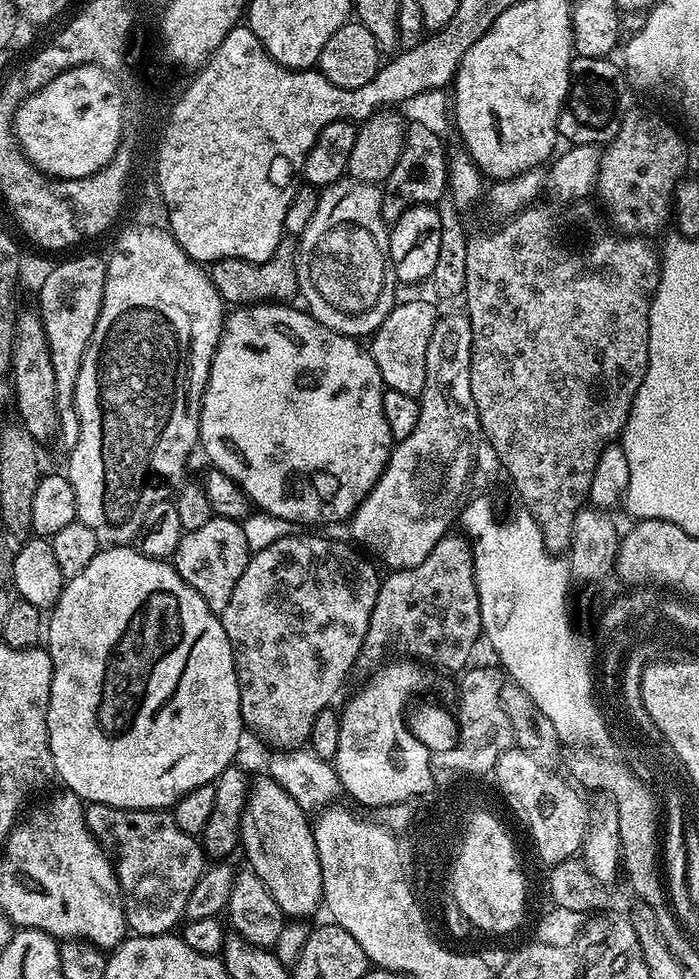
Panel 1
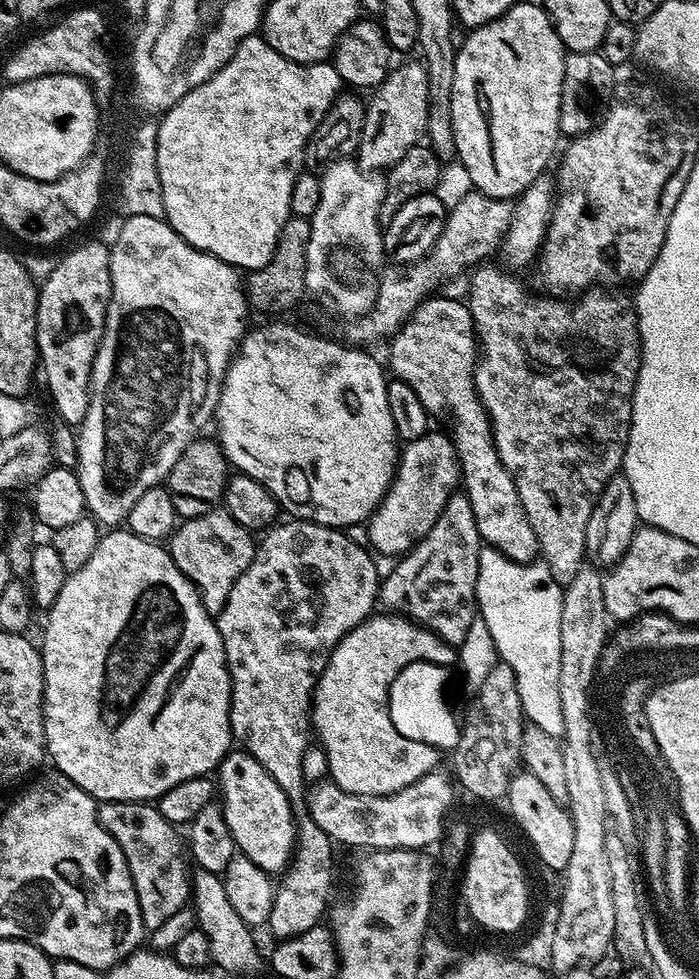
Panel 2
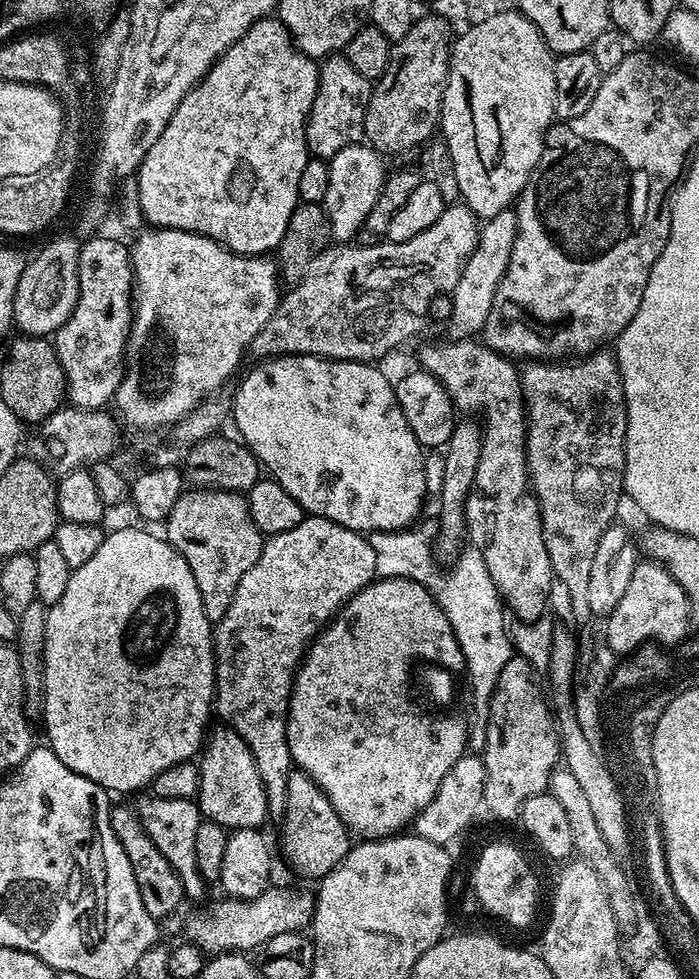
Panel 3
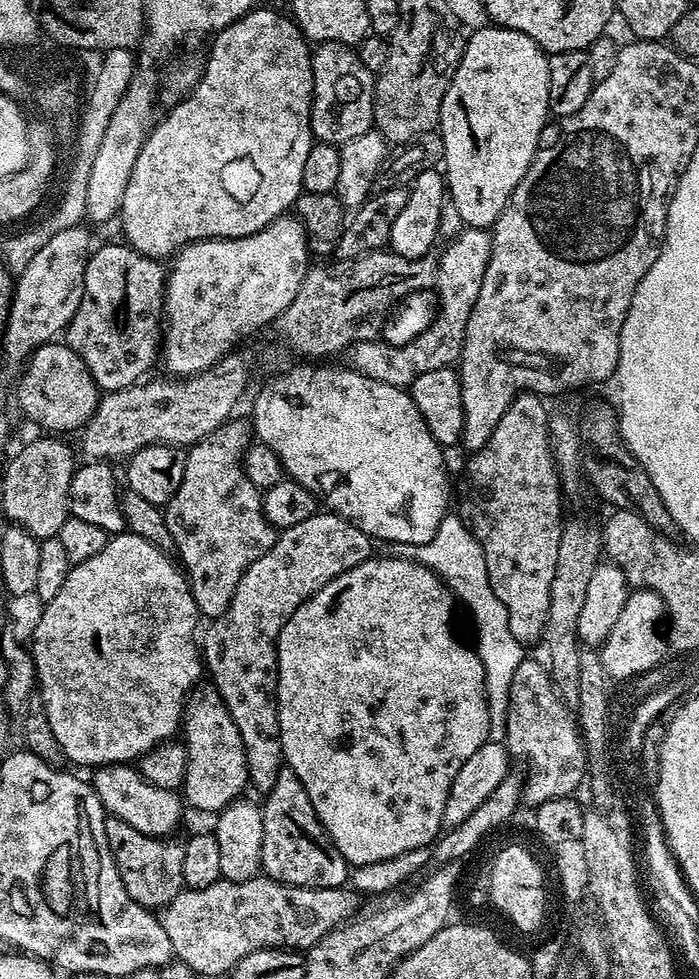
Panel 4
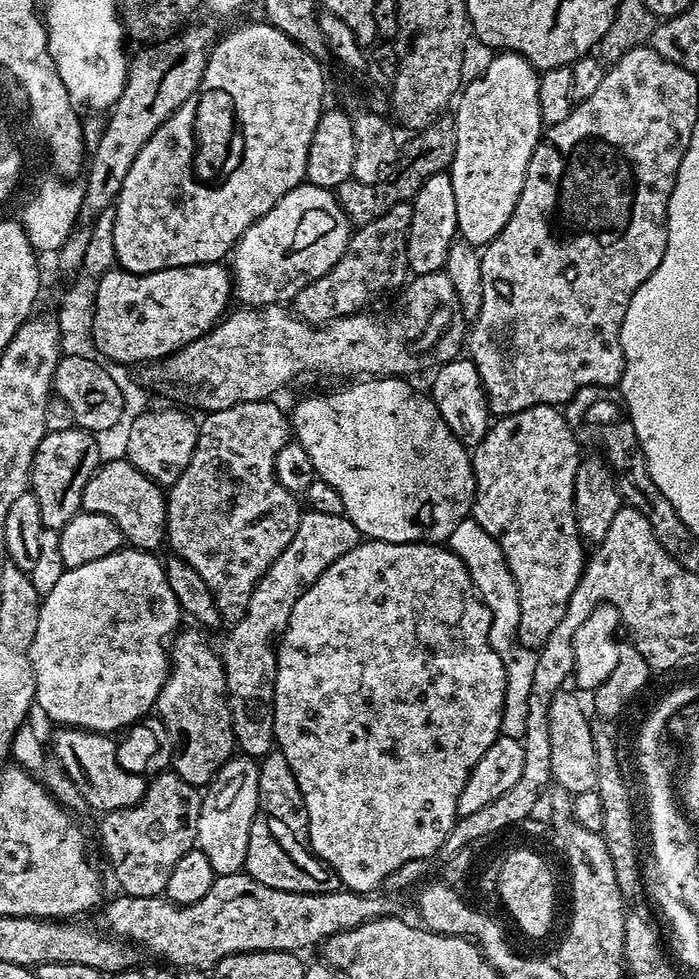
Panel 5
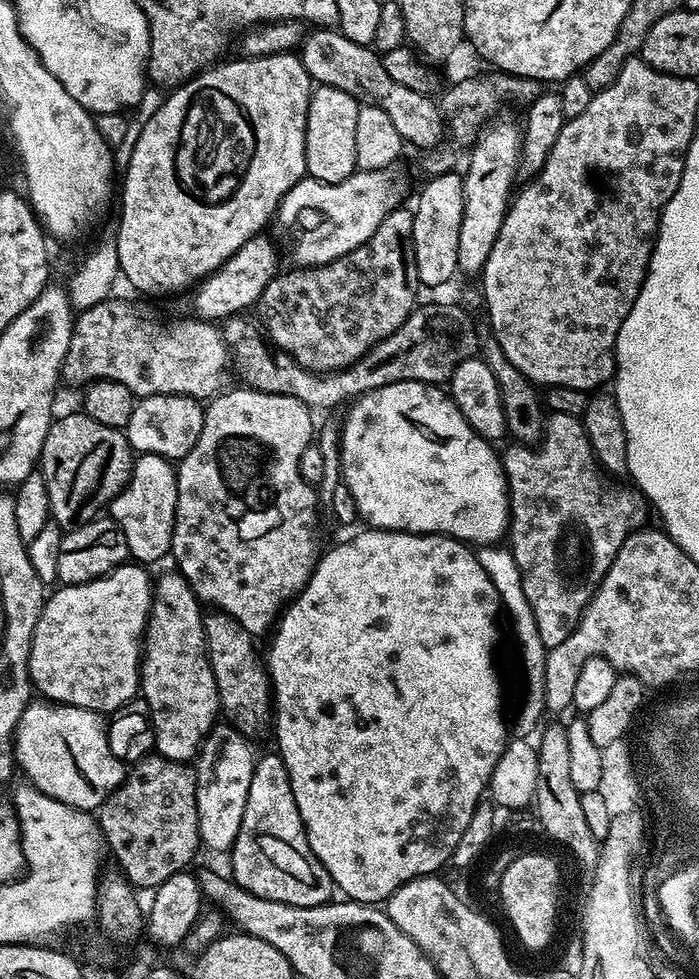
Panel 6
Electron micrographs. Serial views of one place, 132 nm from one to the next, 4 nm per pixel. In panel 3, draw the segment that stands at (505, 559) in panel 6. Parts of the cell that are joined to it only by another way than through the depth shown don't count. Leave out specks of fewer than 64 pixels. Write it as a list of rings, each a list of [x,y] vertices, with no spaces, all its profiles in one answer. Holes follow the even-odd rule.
[[[416,530],[374,532],[368,536],[370,546],[374,546],[376,575],[380,578],[397,576],[416,580],[431,592],[440,609],[446,614],[450,630],[464,655],[464,668],[466,673],[468,672],[468,684],[472,687],[472,708],[480,722],[487,721],[488,703],[492,701],[498,674],[502,674],[502,666],[506,666],[506,662],[514,654],[509,629],[504,629],[506,612],[502,607],[500,595],[477,548],[465,547],[451,561],[452,569],[443,572],[439,568],[441,565],[434,555],[429,537],[427,540],[412,531]]]

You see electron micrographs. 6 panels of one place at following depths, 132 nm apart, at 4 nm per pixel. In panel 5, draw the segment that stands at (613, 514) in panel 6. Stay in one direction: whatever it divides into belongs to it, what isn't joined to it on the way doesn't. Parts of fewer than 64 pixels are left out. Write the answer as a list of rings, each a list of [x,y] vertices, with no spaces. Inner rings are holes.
[[[539,404],[538,406],[530,406],[521,412],[515,412],[513,416],[497,419],[489,427],[486,438],[482,438],[479,446],[471,449],[470,455],[472,457],[472,473],[476,479],[476,497],[472,500],[471,519],[476,520],[478,526],[482,526],[482,530],[486,530],[486,534],[490,534],[490,538],[494,538],[498,542],[498,546],[502,546],[502,554],[506,558],[506,566],[510,566],[510,574],[514,578],[516,589],[518,590],[518,602],[520,603],[518,638],[522,642],[522,646],[538,650],[544,645],[546,638],[550,638],[550,630],[554,630],[554,626],[558,626],[558,622],[562,622],[562,614],[566,614],[566,606],[570,602],[570,594],[574,594],[574,590],[584,573],[586,563],[586,551],[584,552],[584,548],[586,549],[586,544],[576,525],[576,515],[572,505],[574,474],[578,474],[578,466],[582,459],[582,445],[570,430],[567,415],[559,407],[550,404]]]

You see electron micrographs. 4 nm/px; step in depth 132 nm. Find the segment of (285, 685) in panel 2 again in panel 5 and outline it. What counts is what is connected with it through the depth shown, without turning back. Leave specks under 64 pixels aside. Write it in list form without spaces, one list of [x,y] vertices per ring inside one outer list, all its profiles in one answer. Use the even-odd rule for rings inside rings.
[[[311,510],[305,511],[301,515],[298,522],[298,530],[294,534],[294,538],[290,538],[290,546],[286,546],[286,550],[282,550],[282,554],[278,554],[278,558],[274,558],[274,562],[266,570],[266,574],[262,574],[262,578],[256,584],[256,589],[250,594],[250,602],[246,614],[241,620],[235,621],[231,625],[232,628],[228,632],[228,637],[224,640],[224,649],[219,649],[218,655],[220,663],[224,665],[224,681],[228,687],[228,709],[232,711],[232,733],[236,739],[236,748],[245,756],[259,758],[265,756],[267,752],[273,751],[274,748],[274,690],[276,689],[276,649],[278,641],[284,635],[286,626],[290,622],[290,610],[294,610],[294,602],[298,602],[298,598],[302,598],[302,594],[306,594],[306,590],[310,586],[314,586],[314,582],[318,582],[318,578],[322,578],[322,570],[326,570],[326,566],[330,566],[334,562],[338,562],[338,558],[342,558],[342,554],[346,554],[346,550],[354,550],[354,546],[361,543],[362,537],[359,530],[349,522],[347,516],[339,516],[338,514],[318,514]]]

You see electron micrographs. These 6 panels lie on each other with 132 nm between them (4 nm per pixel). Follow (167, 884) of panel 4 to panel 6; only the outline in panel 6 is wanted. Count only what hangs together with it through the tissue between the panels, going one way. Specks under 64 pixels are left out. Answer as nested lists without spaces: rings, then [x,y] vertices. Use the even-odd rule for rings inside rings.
[[[159,754],[145,756],[127,769],[123,782],[104,799],[98,809],[98,823],[107,851],[116,855],[125,879],[137,889],[155,890],[175,872],[187,869],[196,851],[201,851],[195,771],[187,763],[167,760]]]

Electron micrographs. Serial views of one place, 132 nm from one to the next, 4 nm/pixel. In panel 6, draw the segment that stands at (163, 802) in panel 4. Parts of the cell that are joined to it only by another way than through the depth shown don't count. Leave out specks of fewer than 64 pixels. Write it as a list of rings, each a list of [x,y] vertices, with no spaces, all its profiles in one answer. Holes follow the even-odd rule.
[[[33,699],[32,703],[22,710],[14,737],[16,768],[24,771],[23,779],[33,784],[42,794],[54,798],[81,812],[92,812],[99,809],[104,799],[123,782],[126,765],[123,760],[114,758],[108,741],[108,725],[105,717],[99,712],[91,712],[78,706],[57,704],[55,700]]]

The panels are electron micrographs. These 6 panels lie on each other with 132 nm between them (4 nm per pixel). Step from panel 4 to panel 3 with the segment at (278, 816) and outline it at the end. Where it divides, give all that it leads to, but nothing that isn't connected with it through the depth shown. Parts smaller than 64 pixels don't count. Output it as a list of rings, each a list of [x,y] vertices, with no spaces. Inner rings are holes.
[[[293,770],[290,782],[286,782],[286,814],[282,827],[280,844],[284,847],[284,856],[300,876],[309,876],[313,882],[319,881],[337,868],[342,858],[346,858],[350,847],[348,828],[342,818],[338,818],[334,806],[330,806],[330,798],[322,794],[320,787],[305,772]]]

